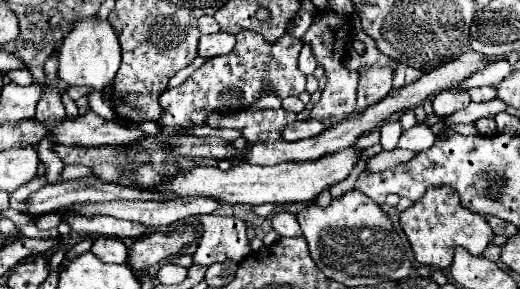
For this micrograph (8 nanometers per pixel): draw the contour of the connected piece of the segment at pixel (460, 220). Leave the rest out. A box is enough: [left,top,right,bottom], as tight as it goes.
[399,186,493,270]

